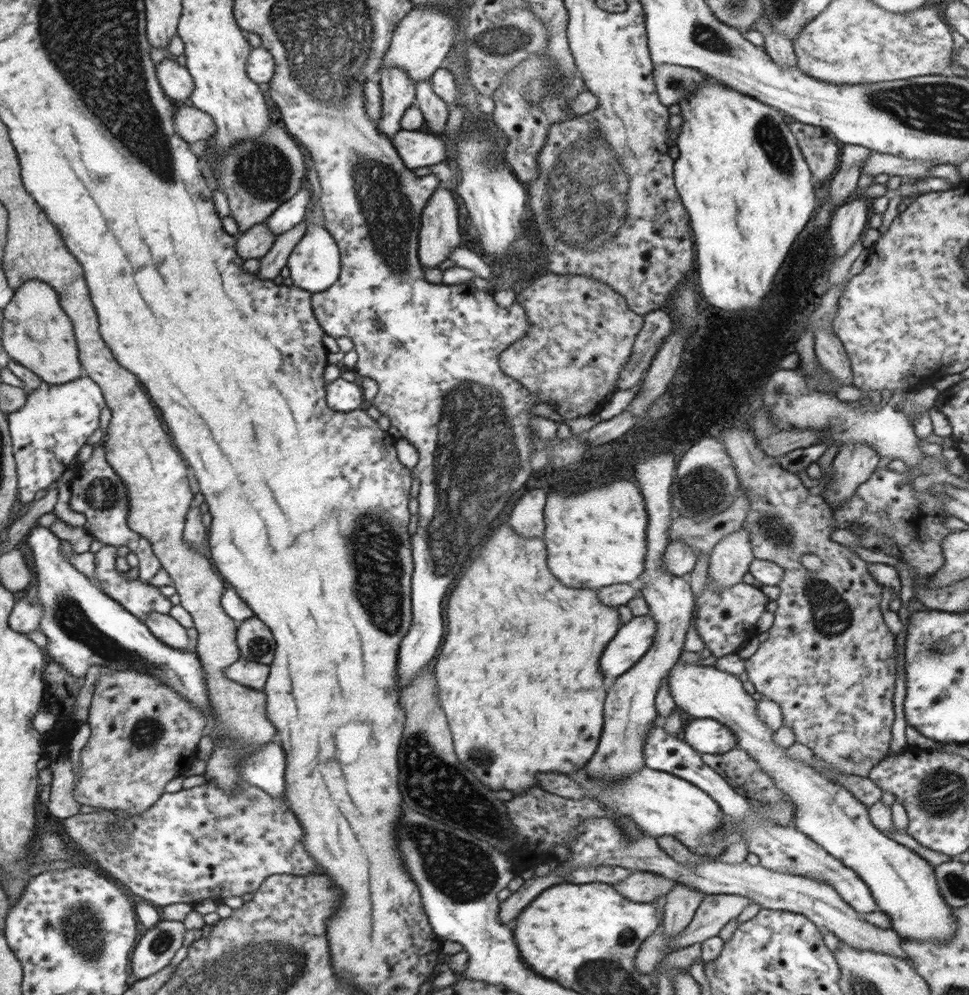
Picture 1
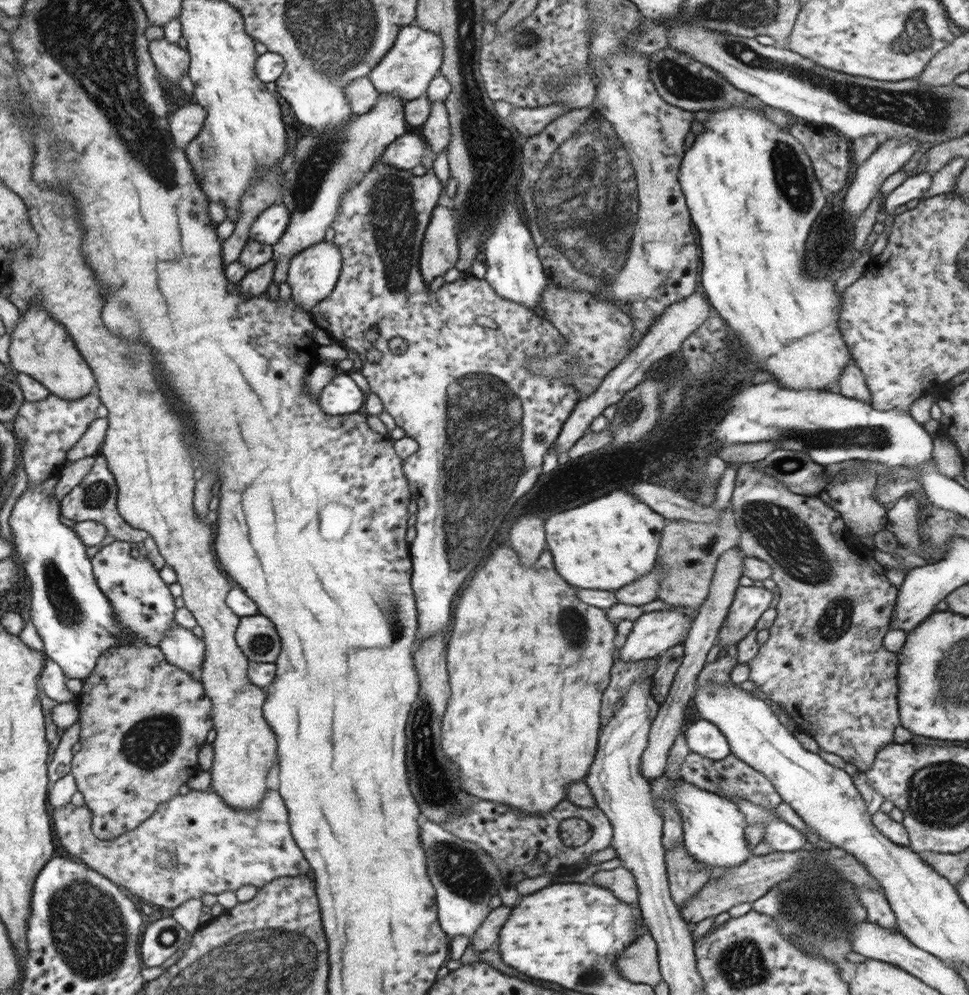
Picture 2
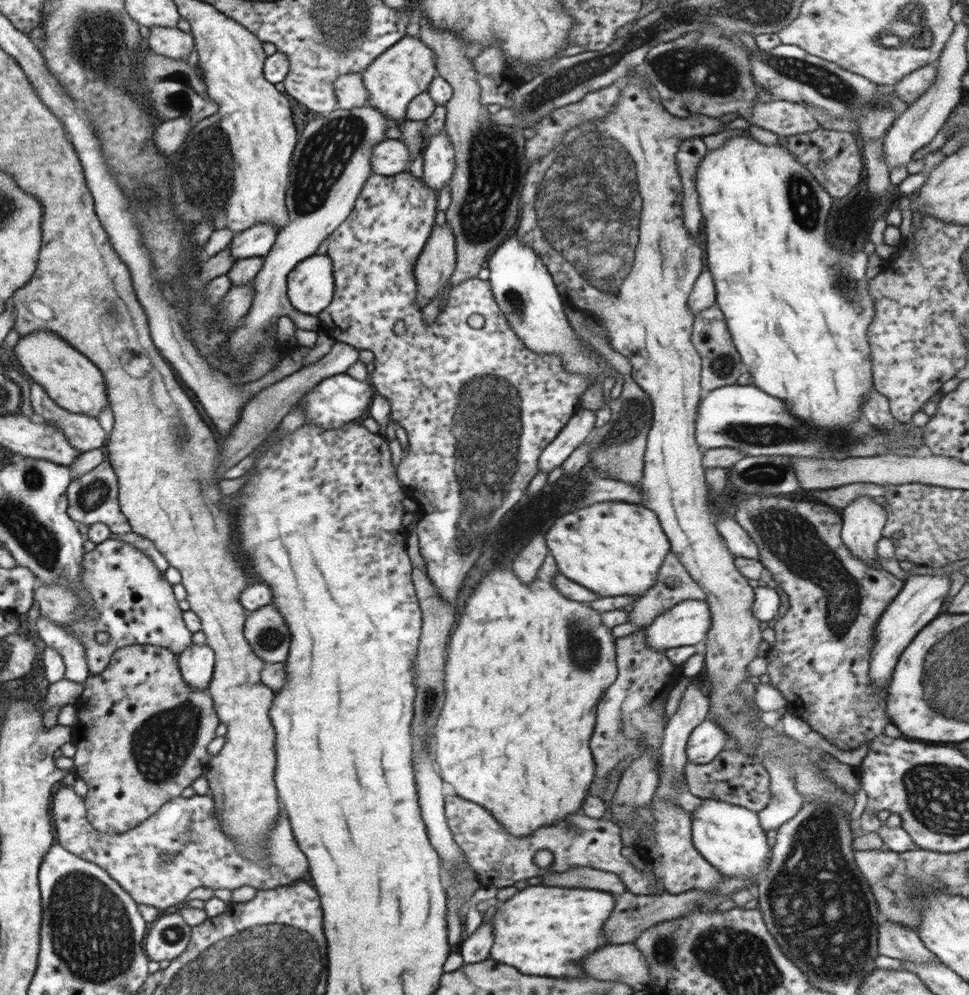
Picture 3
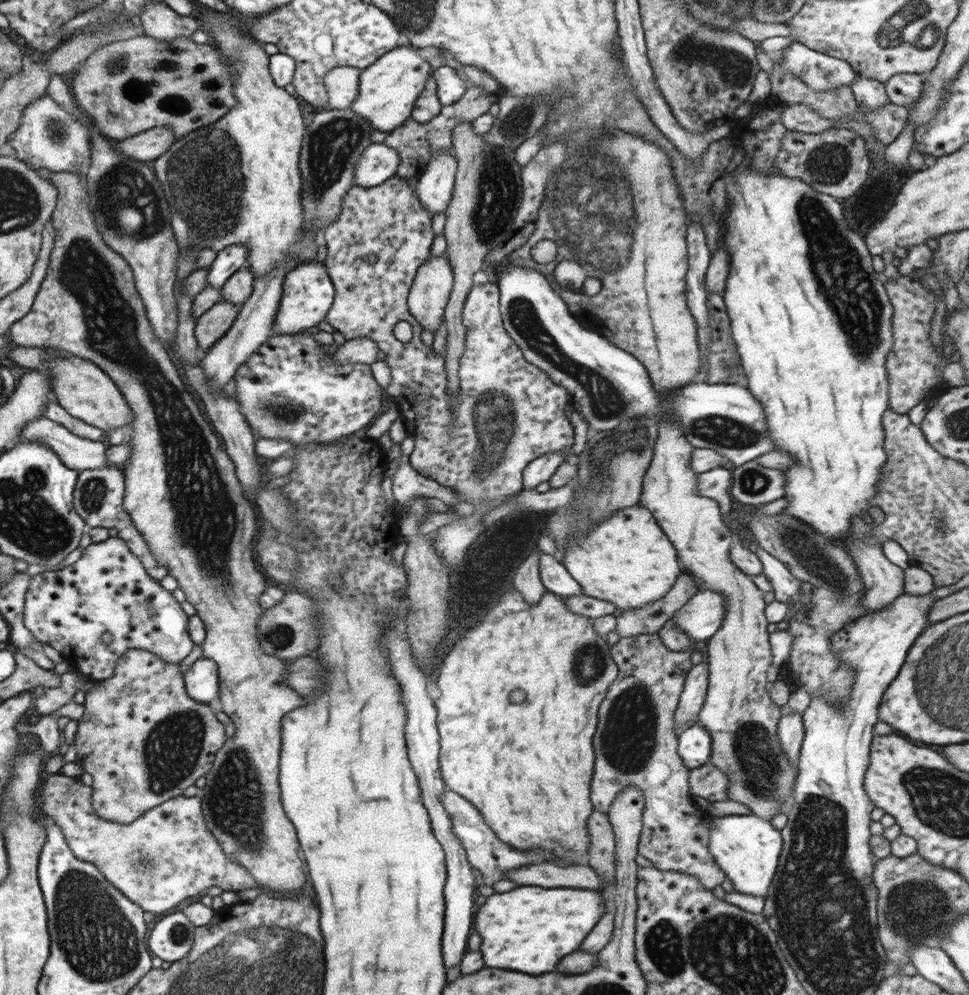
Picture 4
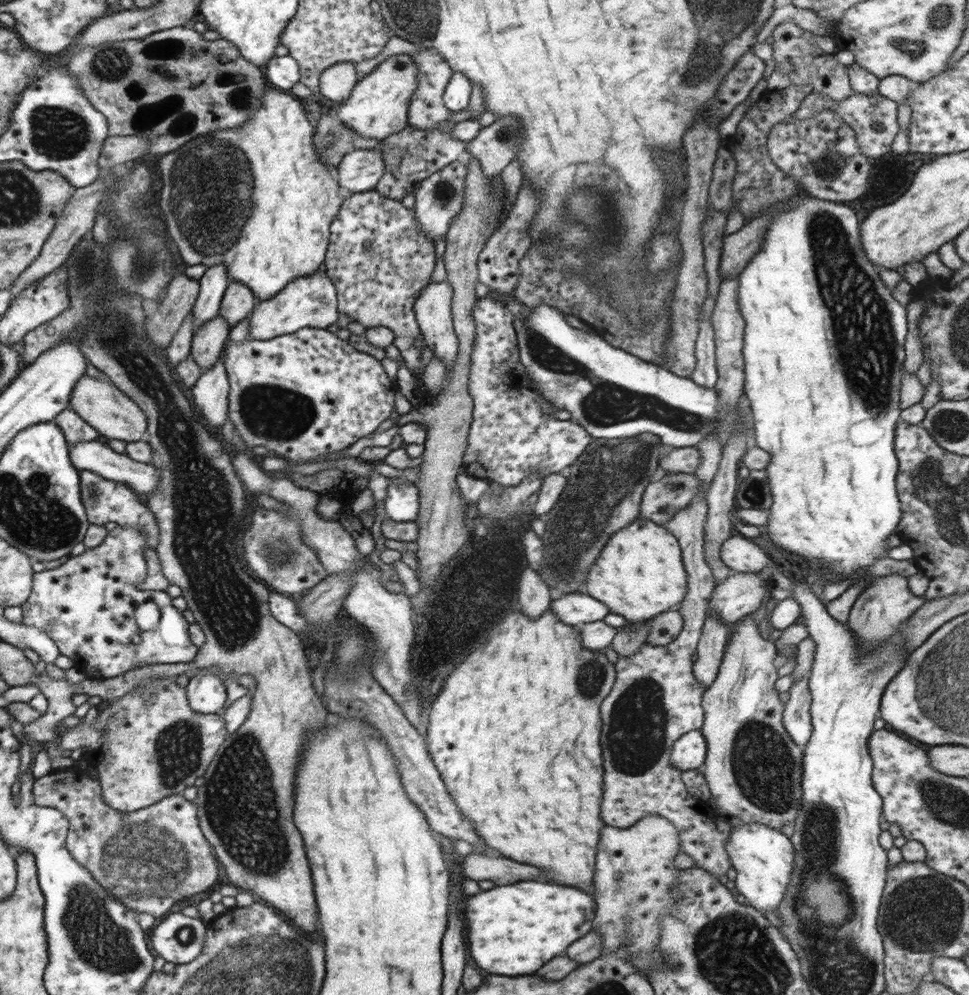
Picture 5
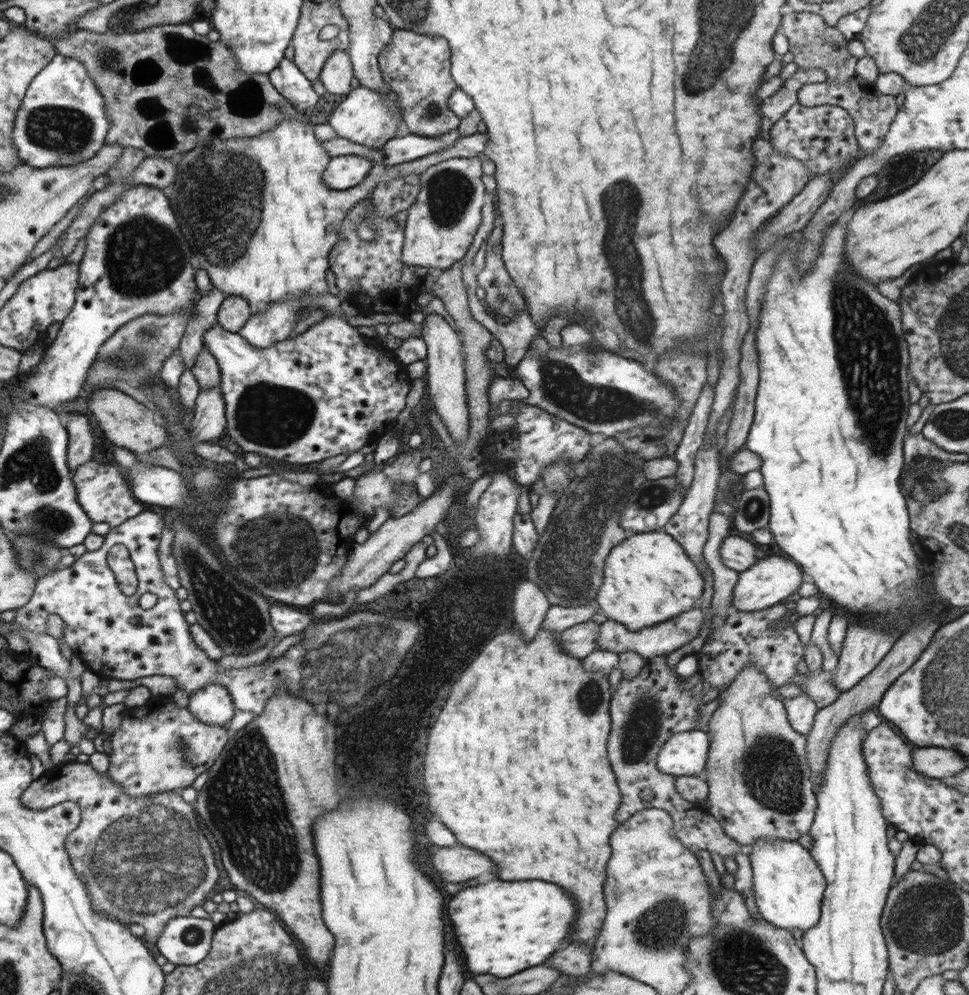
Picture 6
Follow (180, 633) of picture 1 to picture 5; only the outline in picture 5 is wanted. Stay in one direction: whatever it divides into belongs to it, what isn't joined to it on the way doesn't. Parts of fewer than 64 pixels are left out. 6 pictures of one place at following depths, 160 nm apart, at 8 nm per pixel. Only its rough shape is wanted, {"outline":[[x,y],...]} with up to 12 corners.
{"outline":[[194,671],[186,687],[190,706],[201,713],[226,708],[219,676]]}

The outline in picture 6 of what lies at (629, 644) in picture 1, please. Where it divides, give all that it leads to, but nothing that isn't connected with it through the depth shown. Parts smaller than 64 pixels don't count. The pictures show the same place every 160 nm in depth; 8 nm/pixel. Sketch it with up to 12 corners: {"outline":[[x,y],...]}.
{"outline":[[772,555],[739,574],[732,608],[764,610],[798,591],[804,572]]}

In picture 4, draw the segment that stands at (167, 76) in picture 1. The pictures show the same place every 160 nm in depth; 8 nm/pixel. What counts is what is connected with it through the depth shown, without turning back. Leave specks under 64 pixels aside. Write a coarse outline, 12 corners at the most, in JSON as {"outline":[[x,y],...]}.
{"outline":[[164,1],[142,7],[144,35],[170,42],[201,28]]}

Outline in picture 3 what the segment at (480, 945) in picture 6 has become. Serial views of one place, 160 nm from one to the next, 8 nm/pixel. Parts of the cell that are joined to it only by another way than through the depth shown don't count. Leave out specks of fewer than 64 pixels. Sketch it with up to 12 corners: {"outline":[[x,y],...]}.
{"outline":[[528,886],[498,908],[490,956],[584,978],[611,893]]}

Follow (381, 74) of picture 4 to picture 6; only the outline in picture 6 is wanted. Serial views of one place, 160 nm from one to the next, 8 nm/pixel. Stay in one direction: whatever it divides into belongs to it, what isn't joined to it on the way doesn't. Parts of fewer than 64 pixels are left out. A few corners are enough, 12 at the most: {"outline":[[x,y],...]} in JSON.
{"outline":[[360,85],[330,115],[338,137],[381,149],[403,118],[392,90]]}

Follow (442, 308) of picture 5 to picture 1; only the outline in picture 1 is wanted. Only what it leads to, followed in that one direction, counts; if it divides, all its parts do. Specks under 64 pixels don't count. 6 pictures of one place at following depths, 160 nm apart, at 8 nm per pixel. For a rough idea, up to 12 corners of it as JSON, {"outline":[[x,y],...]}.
{"outline":[[450,187],[422,209],[418,256],[438,268],[460,246]]}

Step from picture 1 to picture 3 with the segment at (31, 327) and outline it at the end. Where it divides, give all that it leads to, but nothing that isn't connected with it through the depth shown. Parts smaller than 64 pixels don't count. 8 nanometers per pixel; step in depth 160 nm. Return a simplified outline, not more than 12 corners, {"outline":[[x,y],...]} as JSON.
{"outline":[[45,330],[12,349],[64,410],[97,418],[108,385],[85,353]]}

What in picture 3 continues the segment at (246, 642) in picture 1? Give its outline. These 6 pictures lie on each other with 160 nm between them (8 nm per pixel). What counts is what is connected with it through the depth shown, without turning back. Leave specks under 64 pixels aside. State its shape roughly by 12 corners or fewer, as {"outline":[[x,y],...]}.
{"outline":[[273,604],[251,611],[243,633],[266,663],[284,663],[291,634]]}

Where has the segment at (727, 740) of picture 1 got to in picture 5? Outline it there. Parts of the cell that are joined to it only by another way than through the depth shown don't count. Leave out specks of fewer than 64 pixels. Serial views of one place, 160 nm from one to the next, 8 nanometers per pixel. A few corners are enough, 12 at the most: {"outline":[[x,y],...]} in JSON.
{"outline":[[701,729],[683,734],[670,762],[679,769],[702,769],[707,742]]}

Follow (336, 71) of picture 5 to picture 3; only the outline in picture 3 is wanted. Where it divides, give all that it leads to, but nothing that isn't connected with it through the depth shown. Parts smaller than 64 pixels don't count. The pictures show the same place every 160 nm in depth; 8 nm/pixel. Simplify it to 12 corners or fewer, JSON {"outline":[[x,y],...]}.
{"outline":[[361,73],[334,81],[338,108],[367,107],[368,90]]}

